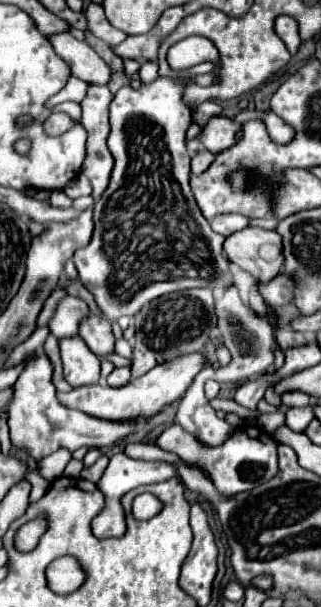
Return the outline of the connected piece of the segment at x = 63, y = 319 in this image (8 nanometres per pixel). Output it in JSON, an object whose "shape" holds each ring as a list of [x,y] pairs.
{"shape":[[[66,295],[58,301],[52,319],[48,321],[48,329],[54,337],[74,337],[78,335],[78,323],[88,315],[88,305],[72,295]]]}

